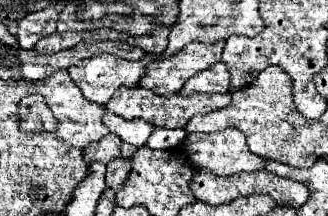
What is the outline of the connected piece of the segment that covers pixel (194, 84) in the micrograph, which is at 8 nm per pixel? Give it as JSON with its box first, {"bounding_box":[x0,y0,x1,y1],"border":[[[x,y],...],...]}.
{"bounding_box":[180,61,230,95],"border":[[[218,61],[210,65],[208,69],[196,73],[190,77],[184,87],[180,89],[180,95],[192,95],[192,93],[228,93],[230,87],[230,71],[228,67]]]}

